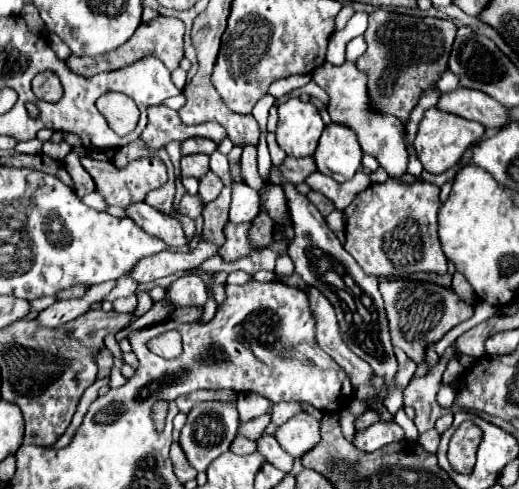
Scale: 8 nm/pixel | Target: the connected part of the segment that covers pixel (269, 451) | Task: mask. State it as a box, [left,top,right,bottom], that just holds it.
[258,436,294,472]

